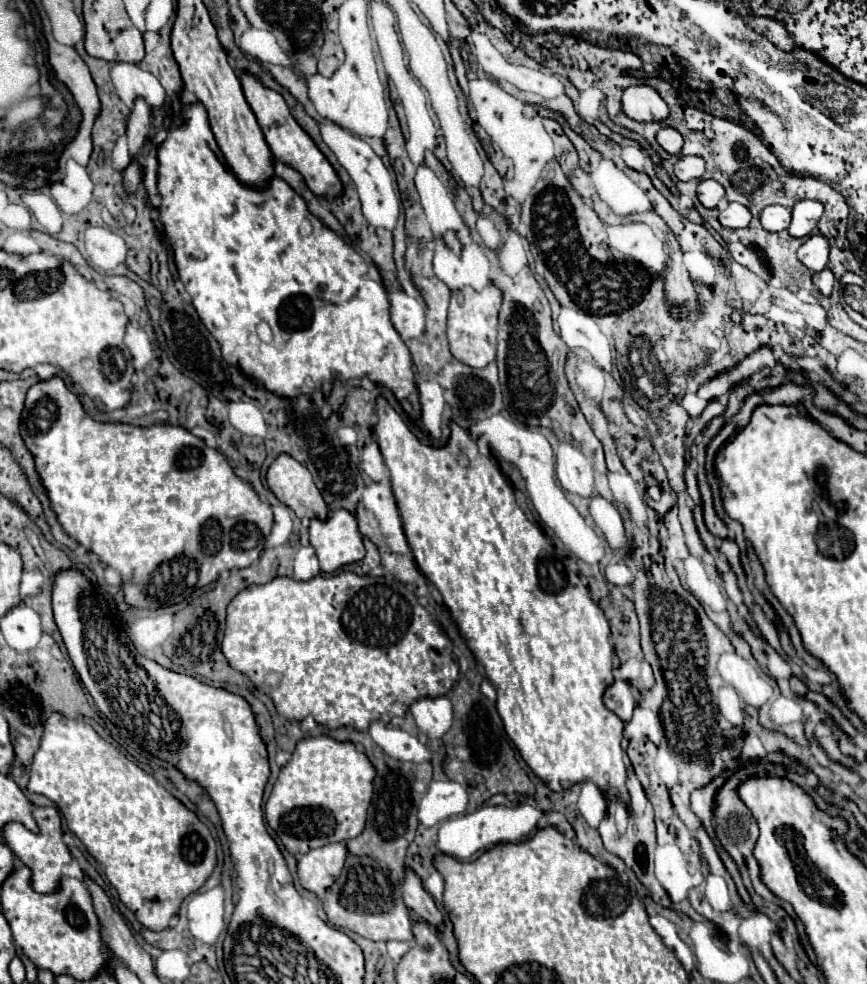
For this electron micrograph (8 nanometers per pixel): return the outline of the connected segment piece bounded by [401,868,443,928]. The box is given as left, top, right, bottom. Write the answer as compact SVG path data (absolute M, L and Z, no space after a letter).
M405 868L405 878L403 878L403 902L409 910L413 910L417 916L421 916L423 920L427 920L431 926L439 928L443 924L443 914L441 910L435 906L433 898L425 892L421 878L417 876L415 870Z

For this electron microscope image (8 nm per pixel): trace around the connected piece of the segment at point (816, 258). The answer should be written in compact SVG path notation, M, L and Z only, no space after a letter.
M811 236L799 250L797 258L811 270L821 272L829 260L829 242L823 236Z

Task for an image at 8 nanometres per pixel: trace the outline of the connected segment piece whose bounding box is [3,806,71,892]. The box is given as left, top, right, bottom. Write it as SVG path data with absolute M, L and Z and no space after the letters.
M33 808L33 818L39 826L39 834L29 832L23 824L9 822L3 828L5 844L15 852L15 856L31 870L31 886L35 892L55 892L61 884L61 868L71 862L71 854L67 846L63 844L63 832L61 832L61 818L57 808Z

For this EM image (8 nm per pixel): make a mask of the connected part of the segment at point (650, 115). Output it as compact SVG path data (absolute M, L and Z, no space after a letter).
M629 86L623 92L623 112L637 122L663 122L669 116L663 98L649 86Z

